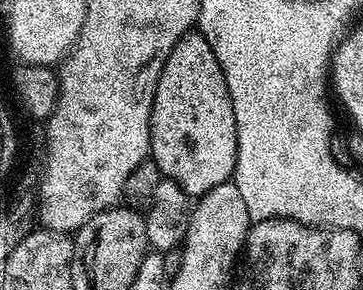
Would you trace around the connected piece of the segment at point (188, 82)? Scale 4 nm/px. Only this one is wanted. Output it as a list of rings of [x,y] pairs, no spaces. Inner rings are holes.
[[[198,31],[186,33],[177,43],[177,47],[173,47],[171,57],[165,59],[163,74],[157,83],[157,91],[155,92],[155,106],[151,112],[151,152],[149,157],[150,160],[154,161],[155,166],[159,168],[160,174],[164,178],[176,181],[188,195],[202,195],[213,191],[213,187],[217,187],[235,176],[235,116],[233,115],[233,103],[227,95],[225,75],[219,72],[219,64],[217,59],[211,56],[209,43],[203,40],[203,34]]]

